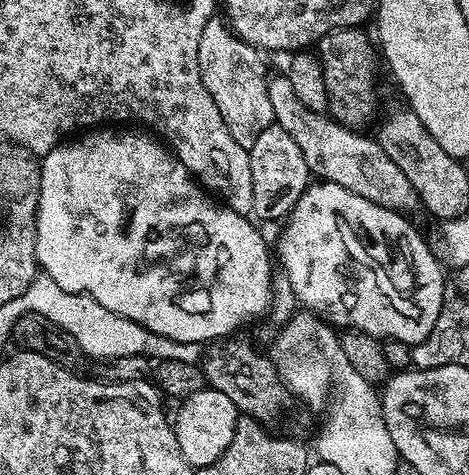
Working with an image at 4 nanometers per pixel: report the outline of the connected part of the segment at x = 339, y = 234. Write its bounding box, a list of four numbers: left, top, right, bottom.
[280,181,446,347]

